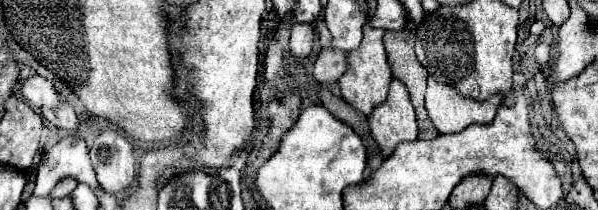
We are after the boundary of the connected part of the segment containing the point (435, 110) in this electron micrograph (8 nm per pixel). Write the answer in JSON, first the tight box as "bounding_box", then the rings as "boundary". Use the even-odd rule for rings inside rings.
{"bounding_box":[425,78,501,134],"boundary":[[[429,78],[427,84],[425,108],[439,134],[461,132],[471,124],[491,124],[499,104],[501,94],[493,94],[493,98],[485,102],[473,102],[469,98],[461,98],[455,88],[437,84],[433,78]]]}

